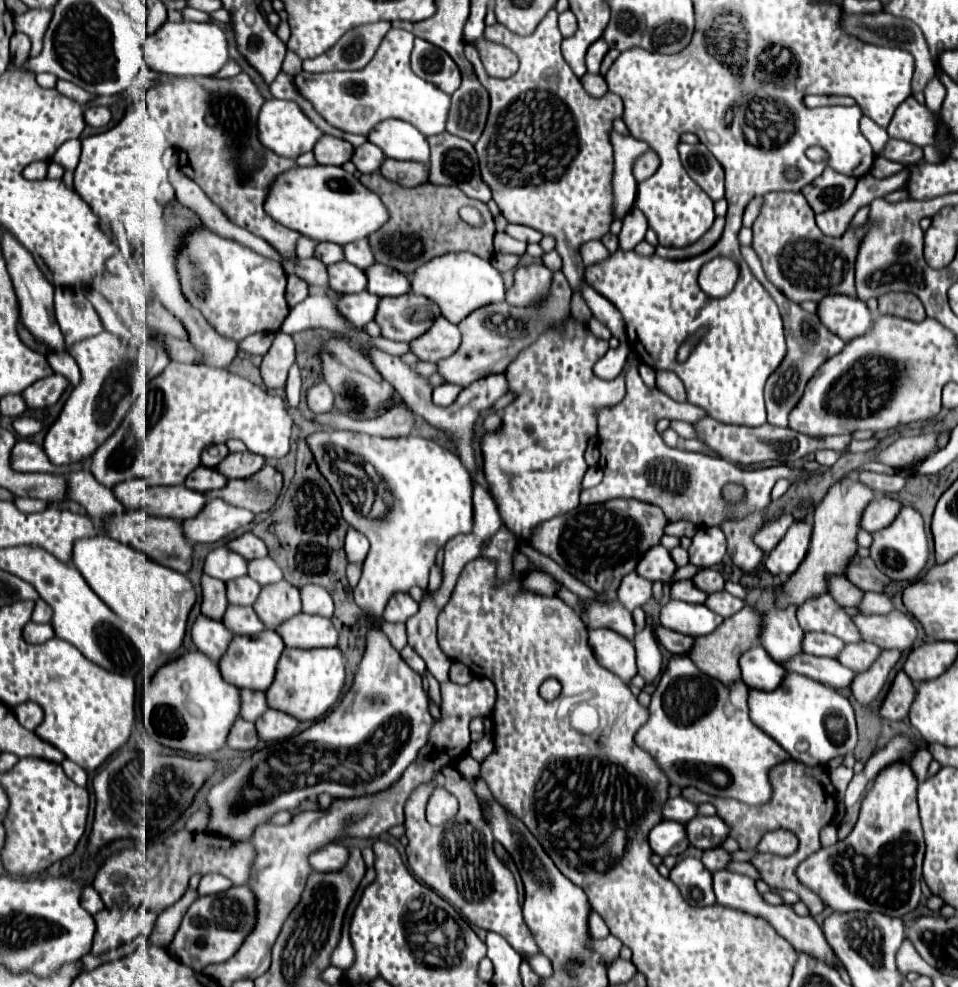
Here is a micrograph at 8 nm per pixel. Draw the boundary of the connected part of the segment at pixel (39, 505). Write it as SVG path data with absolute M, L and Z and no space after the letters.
M16 498L14 504L22 512L40 512L40 510L46 510L46 506L50 506L50 502L36 500L36 498Z

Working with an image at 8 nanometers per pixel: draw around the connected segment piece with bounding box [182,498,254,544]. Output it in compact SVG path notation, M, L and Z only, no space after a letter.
M220 498L208 500L208 508L200 512L196 520L186 520L184 534L192 544L196 542L218 542L226 536L230 536L234 530L244 528L254 522L254 512L236 508Z

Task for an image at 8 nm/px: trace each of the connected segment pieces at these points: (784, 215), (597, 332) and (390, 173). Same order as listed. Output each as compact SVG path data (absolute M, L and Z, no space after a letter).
M768 192L764 194L764 202L752 230L752 248L760 256L768 280L790 300L820 302L828 294L856 296L854 262L866 224L858 230L846 230L842 238L828 238L816 226L814 212L802 192Z
M592 317L587 327L590 328L590 332L596 336L596 338L604 338L604 340L608 340L612 334L608 332L608 328L604 328L602 324L600 324L600 321L596 320L596 318Z
M386 158L380 174L386 176L392 182L398 182L400 186L420 186L424 182L428 182L430 176L430 164L422 164L422 162L400 162L400 160L392 160Z

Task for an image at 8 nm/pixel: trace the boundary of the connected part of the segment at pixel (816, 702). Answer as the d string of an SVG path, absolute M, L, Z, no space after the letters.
M790 672L788 680L784 680L784 684L780 688L776 688L776 692L760 692L760 690L752 690L750 696L750 716L752 722L756 726L760 726L764 732L768 732L768 736L772 736L794 760L802 760L804 764L828 764L832 758L836 756L846 756L848 752L852 752L856 748L858 742L858 732L856 732L856 720L854 720L854 710L852 704L838 694L834 688L824 686L816 680L810 680L802 674Z

